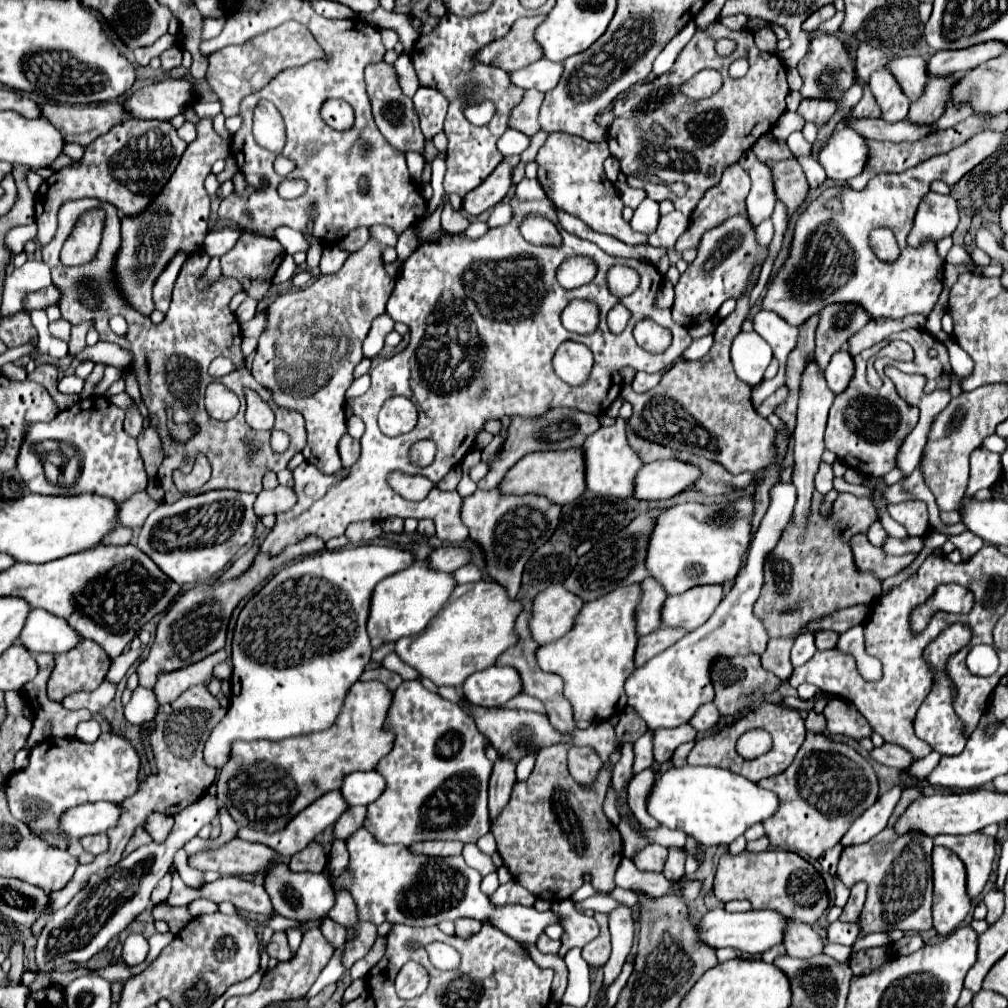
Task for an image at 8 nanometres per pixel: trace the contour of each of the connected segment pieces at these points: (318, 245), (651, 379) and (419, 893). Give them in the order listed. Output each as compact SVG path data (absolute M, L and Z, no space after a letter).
M305 235L305 237L313 243L313 245L311 245L311 249L307 251L307 265L309 265L309 269L313 269L313 267L317 267L317 265L319 265L323 243L321 243L319 239L315 239L315 237L309 237L309 235Z
M637 373L637 393L645 393L649 389L653 389L659 383L661 375L649 375L649 373Z
M357 829L351 837L345 839L345 843L351 861L349 871L337 879L337 885L349 889L355 897L359 921L371 921L375 925L389 921L427 927L439 925L445 919L455 921L469 917L481 923L489 923L519 943L523 941L529 945L535 945L535 937L539 937L547 925L559 923L559 917L551 911L539 913L537 909L523 905L495 907L479 889L481 875L465 865L463 857L411 855L403 845L379 845L365 829Z

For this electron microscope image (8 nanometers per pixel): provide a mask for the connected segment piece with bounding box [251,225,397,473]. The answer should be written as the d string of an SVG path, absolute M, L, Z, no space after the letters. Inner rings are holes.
M375 225L371 227L371 239L373 241L369 241L363 249L351 253L337 273L321 275L309 287L285 293L267 307L267 325L259 335L259 347L253 359L251 373L263 387L271 391L275 403L295 409L305 417L307 445L303 455L323 473L335 473L341 469L337 443L347 433L343 395L353 383L355 365L363 359L361 343L369 333L371 321L385 313L387 299L395 285L383 267L381 253L385 247L395 247L397 235L383 225ZM323 313L327 313L327 317L333 321L331 325L325 325L325 329ZM313 339L313 365L317 365L323 381L307 381L307 355L313 351ZM341 359L343 365L339 363L337 367L337 361Z

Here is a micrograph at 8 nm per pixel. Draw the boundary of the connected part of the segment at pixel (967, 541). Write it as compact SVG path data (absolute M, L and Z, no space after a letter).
M969 531L959 533L959 535L951 535L949 541L951 541L959 551L961 551L963 559L973 557L973 555L983 547L983 539L977 537L977 535L973 535L973 533L969 533Z

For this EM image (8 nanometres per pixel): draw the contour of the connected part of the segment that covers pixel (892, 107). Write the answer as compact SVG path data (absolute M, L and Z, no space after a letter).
M879 69L871 73L869 87L875 95L875 101L881 109L881 119L887 123L895 123L907 117L909 111L909 99L905 93L899 89L899 83L889 77L887 69Z

